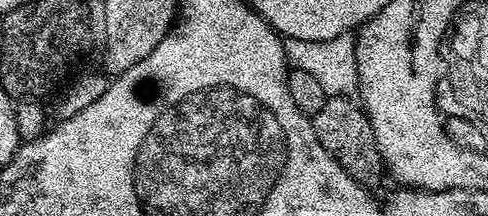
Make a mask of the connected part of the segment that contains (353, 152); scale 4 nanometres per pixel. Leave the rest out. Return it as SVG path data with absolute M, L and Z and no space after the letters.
M331 96L323 102L323 110L311 117L315 138L323 142L323 150L355 178L364 188L377 190L381 184L381 175L386 175L385 161L381 158L381 151L375 142L375 130L371 130L369 115L356 99L348 100L342 96Z

